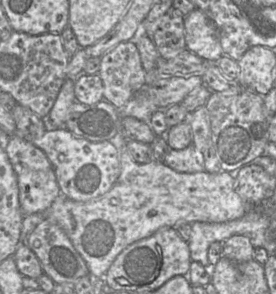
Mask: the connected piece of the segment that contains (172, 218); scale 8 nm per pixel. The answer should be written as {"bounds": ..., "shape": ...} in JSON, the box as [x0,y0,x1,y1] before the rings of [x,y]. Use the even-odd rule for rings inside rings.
{"bounds":[20,146,260,277],"shape":[[[127,146],[122,147],[122,151],[120,153],[120,174],[117,178],[114,185],[109,189],[109,191],[104,194],[101,197],[85,201],[85,202],[78,202],[71,200],[63,195],[58,196],[51,207],[45,211],[44,213],[35,213],[31,215],[24,216],[22,221],[22,227],[21,227],[21,234],[20,234],[20,244],[27,244],[27,238],[31,234],[31,232],[34,230],[34,228],[42,222],[44,219],[53,219],[55,222],[61,227],[61,229],[66,233],[70,241],[72,242],[74,248],[77,250],[77,252],[81,255],[83,260],[86,262],[89,274],[88,276],[96,276],[96,277],[103,277],[117,255],[125,249],[130,244],[147,238],[150,235],[154,234],[156,231],[167,228],[167,227],[173,227],[176,223],[194,223],[194,222],[207,222],[207,223],[223,223],[235,219],[239,219],[245,215],[245,213],[252,207],[260,207],[260,206],[253,206],[253,205],[247,205],[240,196],[236,193],[234,190],[234,184],[235,184],[235,178],[234,174],[231,174],[226,171],[219,171],[217,173],[208,173],[206,171],[201,172],[195,172],[195,173],[184,173],[184,172],[177,172],[174,169],[170,168],[164,162],[159,162],[152,160],[148,163],[137,163],[132,159],[130,156]]]}

